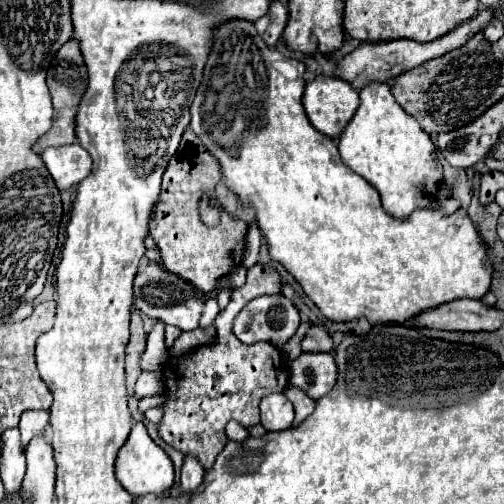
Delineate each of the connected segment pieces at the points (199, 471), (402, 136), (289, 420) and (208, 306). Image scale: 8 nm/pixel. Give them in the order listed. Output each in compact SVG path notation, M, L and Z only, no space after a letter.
M185 456L183 468L181 468L181 490L193 492L203 482L203 476L205 476L205 470L201 462L195 456Z
M371 82L361 90L361 106L339 136L343 164L379 190L383 208L393 218L405 218L415 208L427 208L437 200L443 172L439 170L435 150L429 134L397 104L383 82Z
M269 394L261 400L259 404L261 410L261 426L267 432L275 432L275 430L287 430L293 424L295 418L295 410L293 404L287 400L285 394Z
M209 298L209 300L205 300L205 308L203 308L203 314L201 314L201 324L199 324L199 328L201 330L205 330L205 328L209 328L213 322L215 322L215 316L219 314L219 306L217 306L217 298Z

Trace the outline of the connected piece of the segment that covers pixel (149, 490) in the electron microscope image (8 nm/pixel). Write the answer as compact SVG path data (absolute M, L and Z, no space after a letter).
M137 422L127 436L127 442L121 446L117 460L115 460L115 476L119 484L133 496L145 496L145 494L163 494L173 484L173 462L171 458L151 440L147 434L147 428L143 422Z

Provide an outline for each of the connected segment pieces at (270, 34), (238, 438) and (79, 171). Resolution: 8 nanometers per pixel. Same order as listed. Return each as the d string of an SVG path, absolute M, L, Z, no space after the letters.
M273 2L273 4L269 6L269 12L267 12L267 28L259 28L259 22L255 24L259 36L261 36L261 38L265 40L265 44L269 44L271 48L275 46L275 42L277 42L279 36L283 34L285 26L287 26L287 16L289 16L289 12L287 12L285 4Z
M229 422L227 428L225 428L225 434L227 434L227 438L233 440L233 442L243 442L243 440L249 436L249 432L247 432L239 422Z
M77 142L71 146L47 148L41 158L59 190L67 190L79 184L91 172L91 158Z

